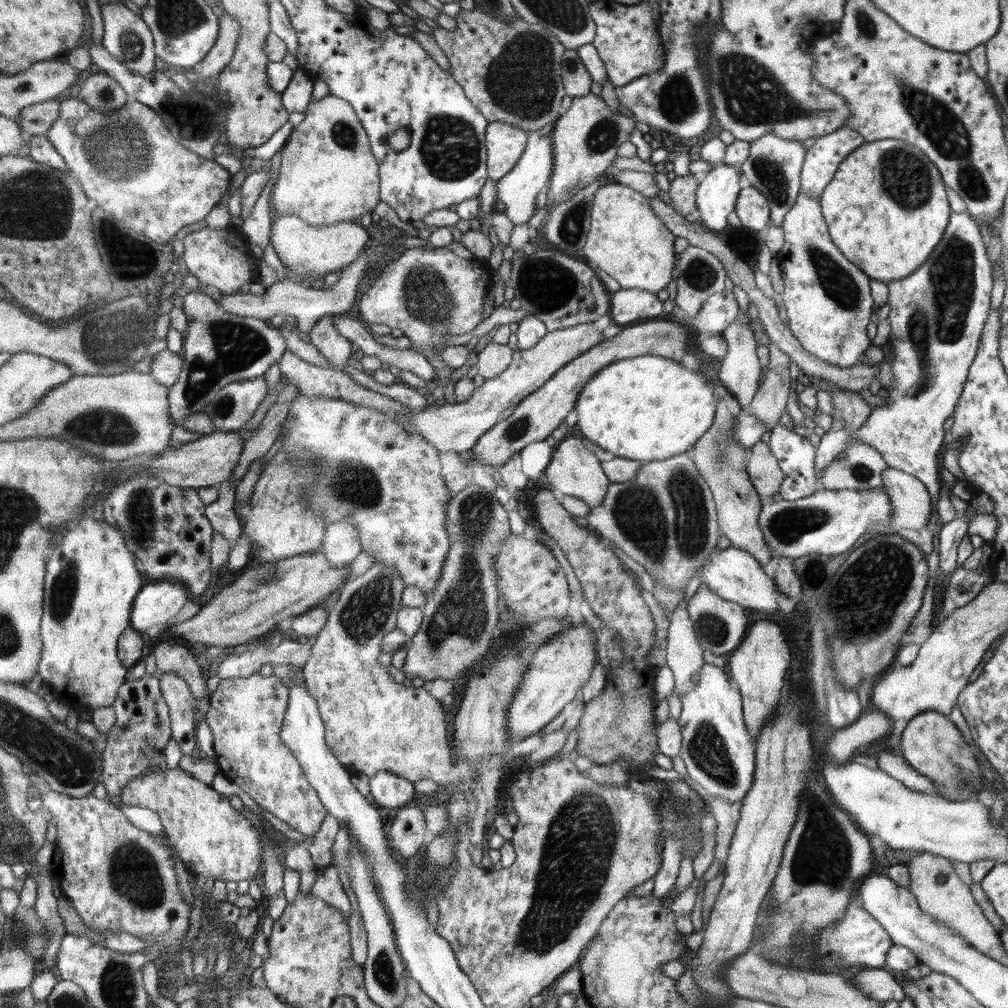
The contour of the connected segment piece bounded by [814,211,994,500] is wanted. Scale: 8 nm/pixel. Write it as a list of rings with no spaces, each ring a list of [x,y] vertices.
[[[951,211],[945,233],[928,259],[906,278],[886,283],[889,290],[887,304],[890,306],[890,313],[887,316],[890,335],[886,344],[894,352],[894,361],[891,363],[892,386],[885,392],[882,405],[873,407],[871,416],[856,433],[828,430],[821,437],[820,446],[815,448],[816,463],[814,463],[818,483],[822,472],[838,453],[842,453],[849,442],[859,440],[880,453],[890,468],[918,478],[928,489],[932,500],[939,500],[938,495],[943,484],[938,472],[940,469],[938,454],[945,435],[944,422],[953,415],[958,405],[970,366],[978,352],[986,318],[991,310],[994,264],[988,259],[984,244],[980,228],[972,219],[972,215],[967,211],[960,213]]]

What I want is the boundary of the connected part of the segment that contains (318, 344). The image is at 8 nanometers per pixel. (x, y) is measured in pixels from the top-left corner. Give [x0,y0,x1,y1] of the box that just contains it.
[308,315,352,370]

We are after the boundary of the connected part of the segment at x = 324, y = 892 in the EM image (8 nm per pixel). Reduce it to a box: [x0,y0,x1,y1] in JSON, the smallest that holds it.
[311,865,353,922]

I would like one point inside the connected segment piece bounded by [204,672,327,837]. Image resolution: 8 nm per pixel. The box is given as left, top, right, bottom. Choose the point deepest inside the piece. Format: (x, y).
(245, 715)

